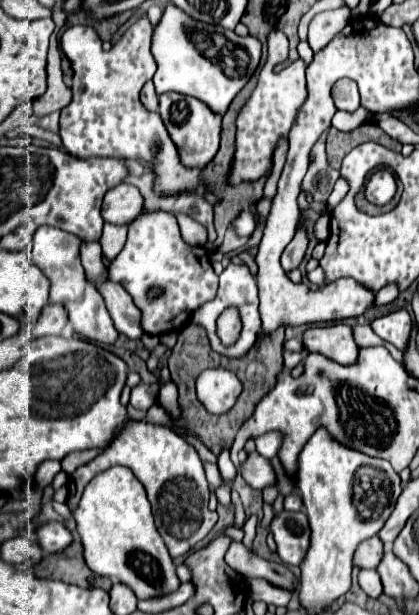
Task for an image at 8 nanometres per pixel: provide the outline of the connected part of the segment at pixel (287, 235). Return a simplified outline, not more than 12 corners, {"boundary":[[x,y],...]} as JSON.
{"boundary":[[288,157],[260,241],[260,335],[358,317],[374,293],[344,277],[320,289],[280,265],[300,221],[308,157]]}

